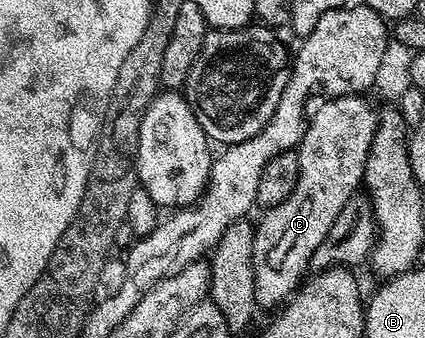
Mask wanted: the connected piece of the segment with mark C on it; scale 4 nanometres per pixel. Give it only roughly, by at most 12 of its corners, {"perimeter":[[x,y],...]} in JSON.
{"perimeter":[[321,100],[298,183],[254,225],[257,306],[280,307],[357,196],[378,109]]}

